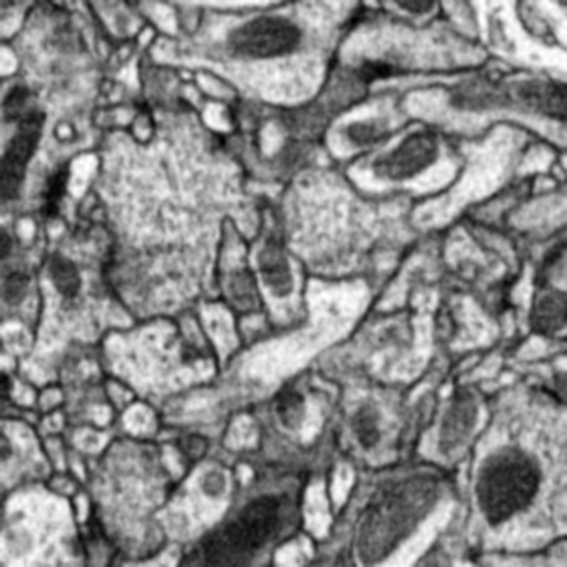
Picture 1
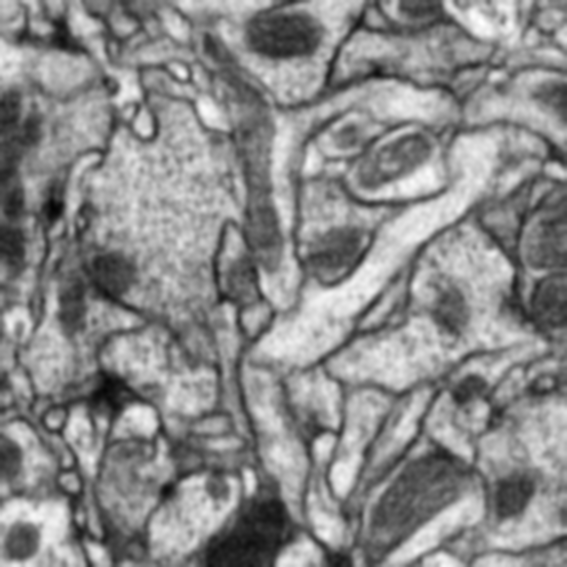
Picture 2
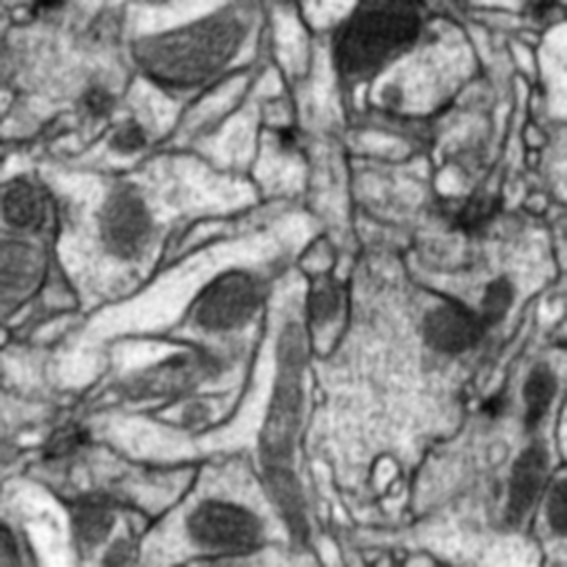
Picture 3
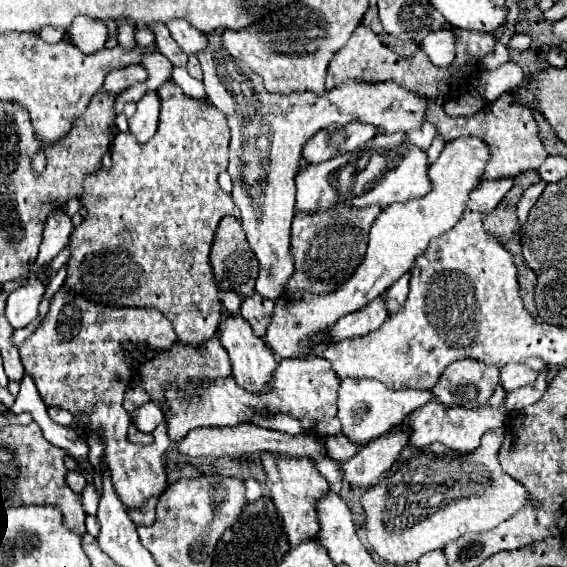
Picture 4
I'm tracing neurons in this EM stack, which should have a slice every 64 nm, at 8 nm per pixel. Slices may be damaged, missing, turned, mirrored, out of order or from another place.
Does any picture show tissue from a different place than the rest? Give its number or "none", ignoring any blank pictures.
none

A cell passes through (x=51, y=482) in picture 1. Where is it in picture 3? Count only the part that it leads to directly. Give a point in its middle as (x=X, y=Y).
(x=534, y=137)

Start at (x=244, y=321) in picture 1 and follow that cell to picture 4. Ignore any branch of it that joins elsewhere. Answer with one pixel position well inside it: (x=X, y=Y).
(x=259, y=312)

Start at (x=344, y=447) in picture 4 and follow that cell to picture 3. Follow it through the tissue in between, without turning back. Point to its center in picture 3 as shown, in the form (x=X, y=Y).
(x=277, y=114)

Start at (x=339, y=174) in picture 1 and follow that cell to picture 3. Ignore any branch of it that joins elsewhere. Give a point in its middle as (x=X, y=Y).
(x=225, y=321)

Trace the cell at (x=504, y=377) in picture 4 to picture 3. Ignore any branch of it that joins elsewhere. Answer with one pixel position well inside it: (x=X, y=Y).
(x=69, y=141)

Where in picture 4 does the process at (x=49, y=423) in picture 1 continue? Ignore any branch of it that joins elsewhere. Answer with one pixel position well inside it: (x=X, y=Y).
(x=62, y=417)

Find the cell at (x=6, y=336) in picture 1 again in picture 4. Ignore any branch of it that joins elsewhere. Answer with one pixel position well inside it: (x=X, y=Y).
(x=22, y=308)

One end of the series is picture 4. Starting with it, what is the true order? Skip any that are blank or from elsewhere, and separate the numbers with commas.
4, 3, 2, 1

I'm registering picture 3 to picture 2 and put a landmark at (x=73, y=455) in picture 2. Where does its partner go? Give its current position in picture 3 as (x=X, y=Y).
(x=526, y=162)

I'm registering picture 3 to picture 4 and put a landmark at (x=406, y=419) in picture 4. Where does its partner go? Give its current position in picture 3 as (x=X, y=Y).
(x=193, y=125)

